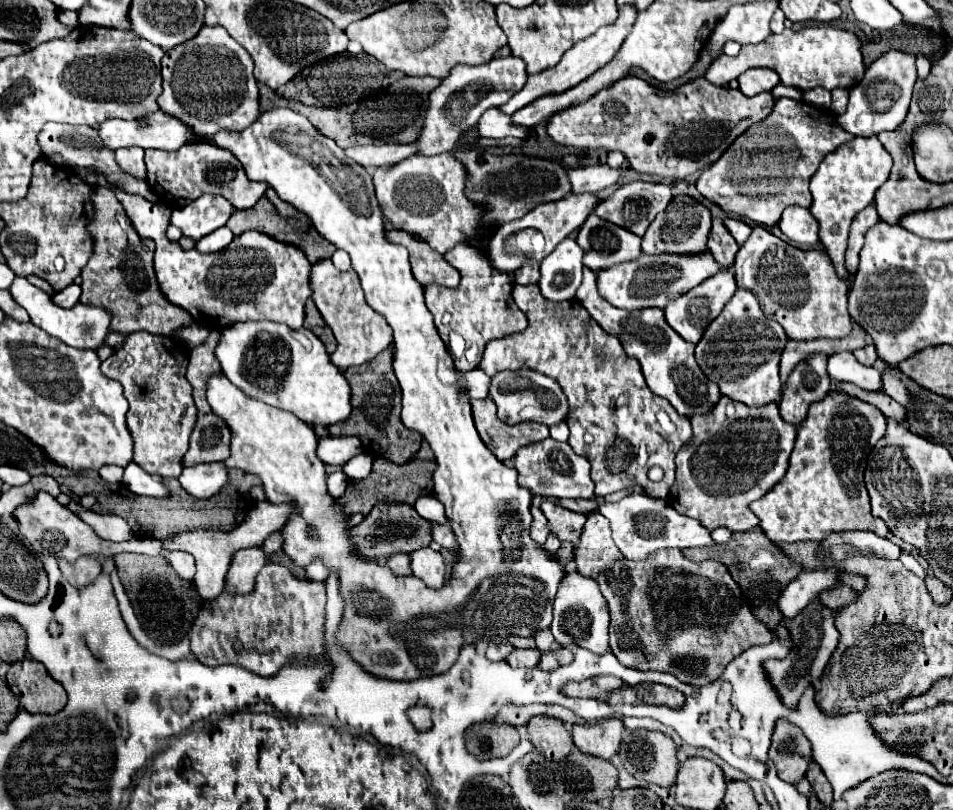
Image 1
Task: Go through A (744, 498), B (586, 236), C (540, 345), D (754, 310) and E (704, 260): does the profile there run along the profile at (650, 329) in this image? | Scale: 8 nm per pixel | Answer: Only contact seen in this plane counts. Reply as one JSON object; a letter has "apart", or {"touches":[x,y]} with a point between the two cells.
{"A":{"touches":[708,410]},"B":{"touches":[589,268]},"C":{"touches":[606,330]},"D":{"touches":[703,371]},"E":{"touches":[618,306]}}

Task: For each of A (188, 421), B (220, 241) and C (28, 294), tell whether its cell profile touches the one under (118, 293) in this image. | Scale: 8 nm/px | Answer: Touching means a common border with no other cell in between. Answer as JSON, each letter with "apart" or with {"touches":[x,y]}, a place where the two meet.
{"A":{"touches":[151,333]},"B":"apart","C":{"touches":[101,308]}}

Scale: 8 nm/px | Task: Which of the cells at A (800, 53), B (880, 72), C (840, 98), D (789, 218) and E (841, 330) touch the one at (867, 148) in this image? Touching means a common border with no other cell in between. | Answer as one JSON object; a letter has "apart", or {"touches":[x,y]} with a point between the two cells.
{"A":"apart","B":{"touches":[865,136]},"C":"apart","D":{"touches":[817,222]},"E":{"touches":[835,269]}}

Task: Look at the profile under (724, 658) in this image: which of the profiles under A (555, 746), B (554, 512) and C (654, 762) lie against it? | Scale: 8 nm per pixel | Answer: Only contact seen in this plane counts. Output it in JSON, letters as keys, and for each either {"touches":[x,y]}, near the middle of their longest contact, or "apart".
{"A":"apart","B":{"touches":[583,529]},"C":"apart"}

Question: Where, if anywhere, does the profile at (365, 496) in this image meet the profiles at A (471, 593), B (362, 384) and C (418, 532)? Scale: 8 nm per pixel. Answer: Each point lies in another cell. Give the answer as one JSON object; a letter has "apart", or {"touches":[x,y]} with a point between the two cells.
{"A":{"touches":[432,475]},"B":{"touches":[391,461]},"C":{"touches":[389,501]}}

